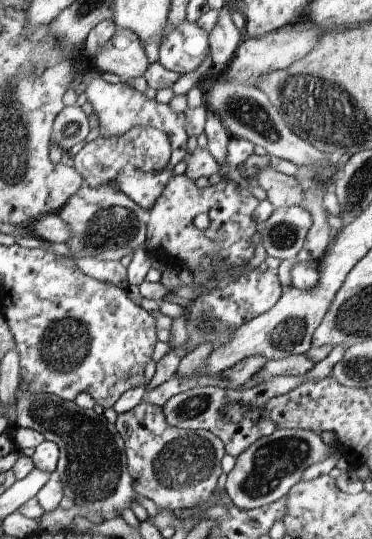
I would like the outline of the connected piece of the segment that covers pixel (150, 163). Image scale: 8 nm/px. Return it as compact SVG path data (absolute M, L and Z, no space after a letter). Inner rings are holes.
M135 126L126 134L120 136L110 136L108 138L100 136L91 143L86 143L82 150L74 157L74 169L81 177L85 178L87 186L90 188L100 188L110 186L117 188L116 180L126 169L139 169L144 173L161 173L167 169L171 161L171 144L169 136L157 128Z

